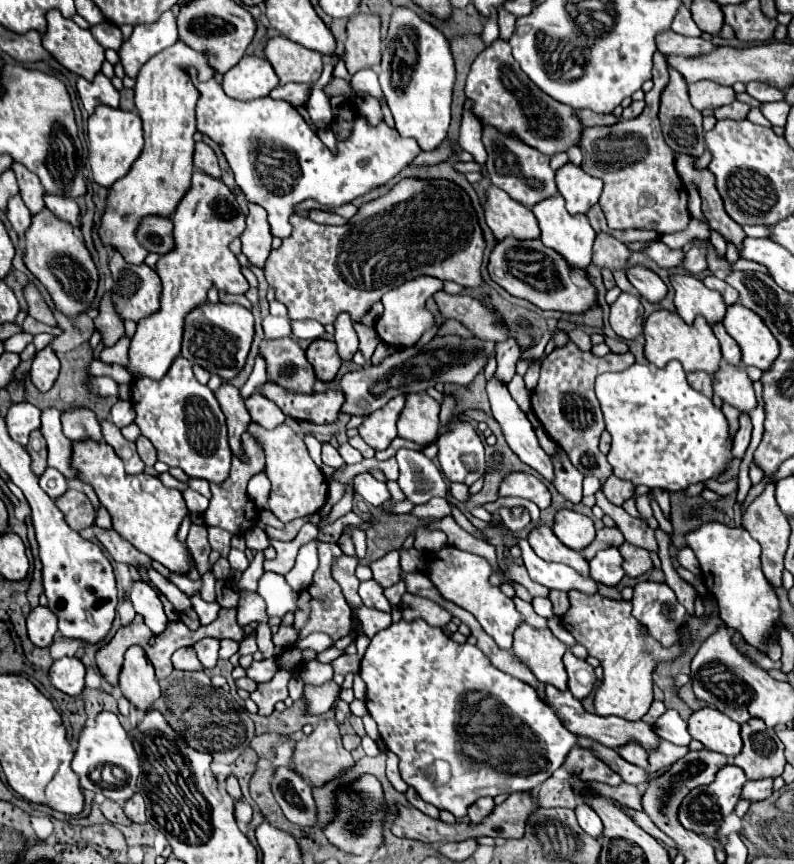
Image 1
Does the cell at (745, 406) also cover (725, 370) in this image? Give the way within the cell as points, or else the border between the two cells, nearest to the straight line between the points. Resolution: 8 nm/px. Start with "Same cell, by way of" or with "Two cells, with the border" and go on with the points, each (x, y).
Same cell, by way of (733, 388)

